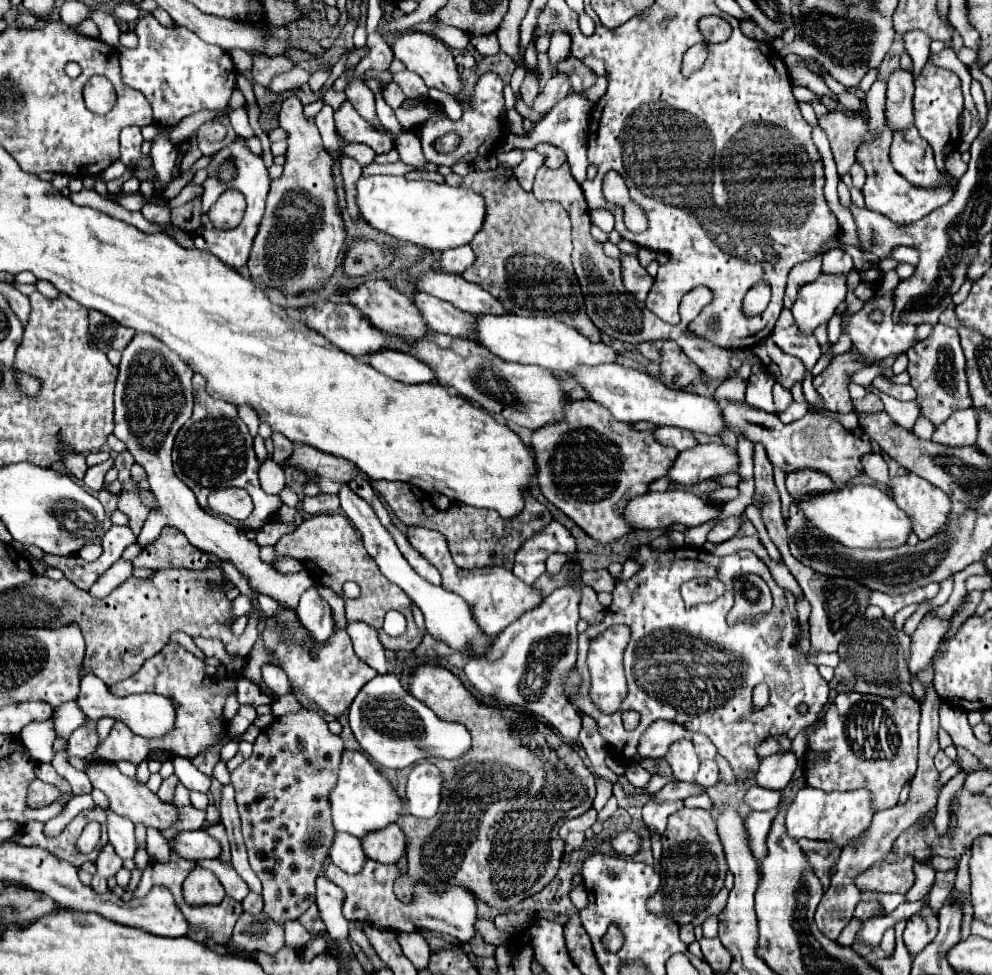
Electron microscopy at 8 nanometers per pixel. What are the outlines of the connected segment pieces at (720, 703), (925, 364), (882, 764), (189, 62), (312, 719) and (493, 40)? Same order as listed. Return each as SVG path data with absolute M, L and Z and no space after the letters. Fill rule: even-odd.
M643 546L633 552L633 560L641 564L641 570L631 580L617 584L613 604L607 608L601 626L591 626L579 634L576 668L582 682L579 694L571 703L597 720L601 736L621 756L617 760L623 764L629 764L629 760L641 760L637 754L637 738L645 732L645 726L665 718L681 724L687 732L705 734L729 762L737 784L753 780L761 760L779 750L789 750L795 734L817 722L829 698L829 686L819 676L817 666L809 664L807 656L797 650L801 626L787 608L783 588L775 584L769 568L749 550L739 550L729 556L713 556L703 548L655 552L649 546ZM745 572L759 574L771 586L773 608L767 614L741 618L729 626L727 612L733 606L733 590L729 594L729 584L733 584L737 574ZM697 576L721 580L725 584L725 594L713 604L685 610L679 586ZM615 624L629 626L631 640L623 658L627 672L627 697L621 704L621 710L609 716L590 699L590 675L586 660L589 642ZM761 682L769 684L771 700L767 708L753 712L751 692ZM801 702L807 702L809 706L809 714L805 716L797 712ZM627 709L641 712L641 722L633 732L626 731L622 724L622 713Z
M937 324L925 340L921 340L917 346L913 346L913 350L907 352L907 356L907 370L911 374L911 386L917 392L917 402L921 404L921 416L929 418L935 426L939 426L953 412L973 406L965 376L965 356L959 344L959 332L955 328Z
M843 692L825 710L821 724L809 734L807 754L829 750L827 762L809 766L809 786L833 790L867 788L873 794L873 808L893 808L899 800L903 784L913 778L917 770L917 722L919 710L913 698L885 700L871 694Z
M151 14L137 22L135 32L139 46L133 50L119 48L121 76L127 86L139 90L151 102L157 124L169 128L199 110L223 110L227 106L237 74L225 50L201 42L183 26L165 28Z
M301 702L297 712L279 716L261 730L253 744L253 754L231 774L249 864L263 884L265 914L269 914L275 922L285 924L287 920L295 920L315 902L315 880L321 874L323 862L327 860L329 848L335 840L329 794L337 784L341 754L343 740L329 732L325 712L317 706Z
M487 34L487 36L469 36L469 42L481 56L493 56L499 52L499 40L497 34Z

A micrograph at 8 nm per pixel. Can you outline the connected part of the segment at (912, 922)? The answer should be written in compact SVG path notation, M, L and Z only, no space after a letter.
M925 906L921 914L915 914L907 920L905 932L903 932L903 942L909 950L911 956L917 956L937 934L937 916Z

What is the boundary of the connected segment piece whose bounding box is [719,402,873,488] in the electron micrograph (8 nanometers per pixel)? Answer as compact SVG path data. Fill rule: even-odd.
M719 402L719 404L725 414L725 420L729 422L729 428L743 432L751 442L761 442L773 466L781 468L785 474L811 468L811 470L827 474L835 482L837 488L843 488L849 484L851 478L863 472L861 456L873 452L871 442L861 440L859 436L843 428L841 422L811 410L801 420L783 424L777 414L767 414L747 404L733 404L733 402Z

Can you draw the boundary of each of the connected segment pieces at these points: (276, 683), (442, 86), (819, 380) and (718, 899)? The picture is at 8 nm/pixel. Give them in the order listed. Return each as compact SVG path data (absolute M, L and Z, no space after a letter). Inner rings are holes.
M270 664L263 666L262 678L265 685L278 697L291 691L287 675L276 666Z
M405 32L395 38L391 48L395 52L395 58L399 58L407 66L407 70L419 74L429 88L439 88L441 92L447 92L447 94L459 94L463 90L463 80L457 70L455 58L441 40L435 40L435 38L431 38L427 34L419 34L419 32Z
M845 352L837 356L821 376L813 378L813 386L823 402L811 406L811 410L827 410L835 414L851 412L851 398L847 392L847 384L849 384L849 374L859 368L863 368L863 364L857 354Z
M723 888L713 900L711 900L711 904L707 906L707 914L721 914L721 910L725 908L725 904L727 904L727 890Z

